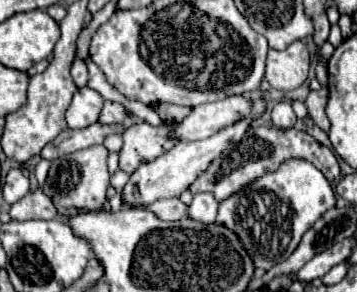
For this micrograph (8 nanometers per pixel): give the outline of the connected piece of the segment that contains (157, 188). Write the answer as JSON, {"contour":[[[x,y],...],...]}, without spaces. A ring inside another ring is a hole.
{"contour":[[[253,100],[253,110],[251,116],[235,122],[229,128],[223,128],[221,132],[217,132],[215,136],[209,136],[205,140],[195,140],[195,142],[177,142],[169,152],[165,152],[163,156],[159,156],[153,162],[141,164],[129,178],[129,182],[125,184],[123,192],[121,192],[121,200],[125,206],[149,206],[155,200],[161,198],[173,198],[179,196],[181,192],[185,192],[205,170],[207,166],[227,148],[227,144],[235,144],[235,140],[243,138],[243,132],[249,128],[251,120],[259,118],[265,110],[265,102],[263,100]]]}

